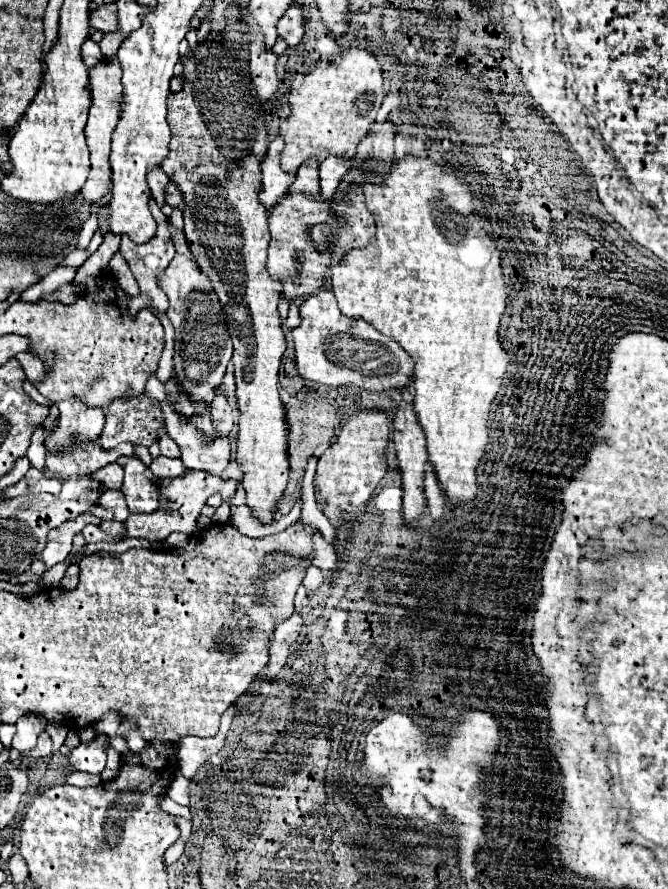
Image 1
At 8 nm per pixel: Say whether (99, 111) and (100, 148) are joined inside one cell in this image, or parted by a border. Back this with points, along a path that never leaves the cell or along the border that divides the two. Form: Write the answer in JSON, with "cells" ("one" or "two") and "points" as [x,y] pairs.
{"cells":"one","points":[[99,130]]}

